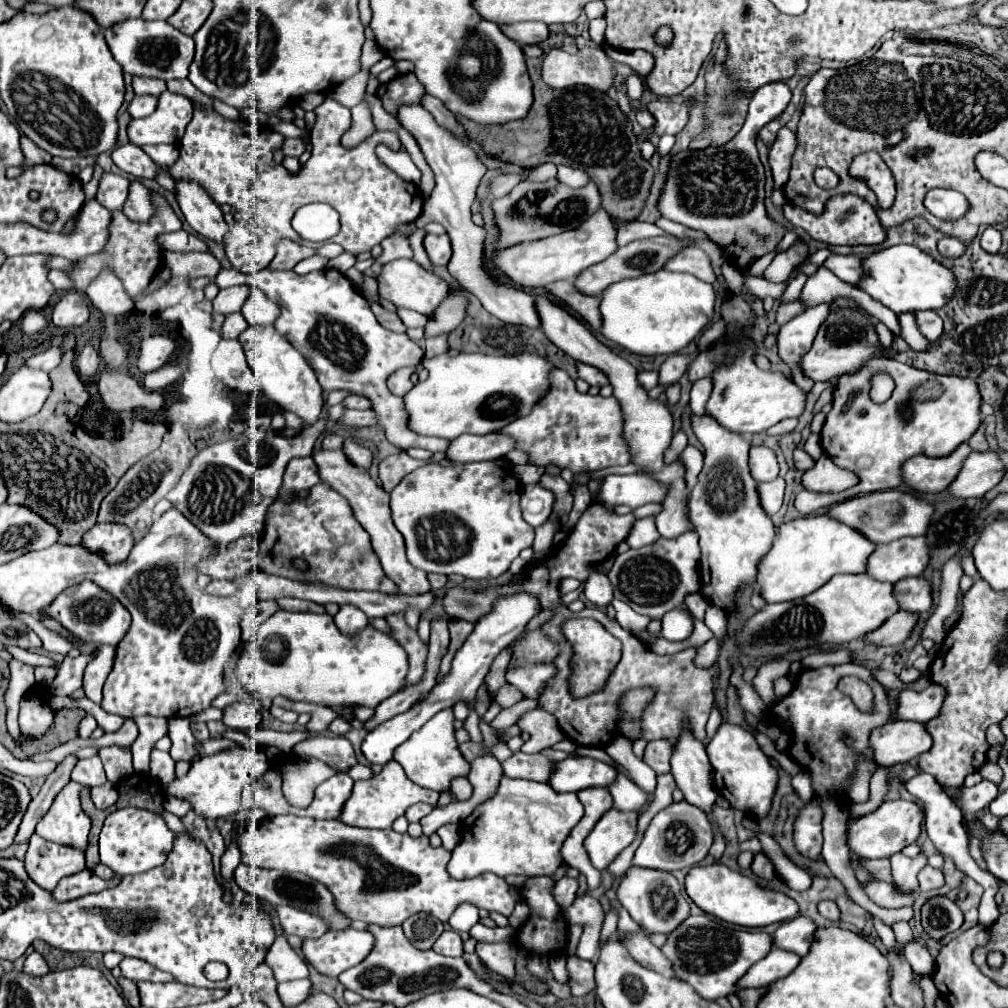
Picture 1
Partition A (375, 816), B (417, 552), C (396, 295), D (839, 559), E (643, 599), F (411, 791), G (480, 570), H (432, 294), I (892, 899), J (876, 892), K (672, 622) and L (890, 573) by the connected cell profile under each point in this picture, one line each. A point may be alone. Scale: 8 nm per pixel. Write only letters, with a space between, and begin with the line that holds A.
A F
B G
C H
D
E
I J
K
L

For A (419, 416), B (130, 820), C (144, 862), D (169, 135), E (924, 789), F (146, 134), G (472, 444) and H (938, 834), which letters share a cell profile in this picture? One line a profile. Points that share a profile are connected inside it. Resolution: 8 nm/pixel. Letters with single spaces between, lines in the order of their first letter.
A
B C
D F
E H
G

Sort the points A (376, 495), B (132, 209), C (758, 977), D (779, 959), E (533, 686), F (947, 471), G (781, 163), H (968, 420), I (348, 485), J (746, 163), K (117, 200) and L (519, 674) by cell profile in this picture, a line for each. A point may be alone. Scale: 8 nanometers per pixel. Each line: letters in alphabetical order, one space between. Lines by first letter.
A I
B
C D
E L
F
G
H
J
K

